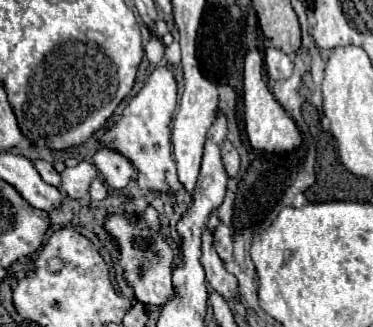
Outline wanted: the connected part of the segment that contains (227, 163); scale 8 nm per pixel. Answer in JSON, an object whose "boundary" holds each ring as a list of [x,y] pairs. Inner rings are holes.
{"boundary":[[[228,140],[222,146],[222,160],[224,160],[224,168],[226,168],[228,176],[236,176],[238,168],[240,168],[240,156],[238,156],[236,148]]]}

